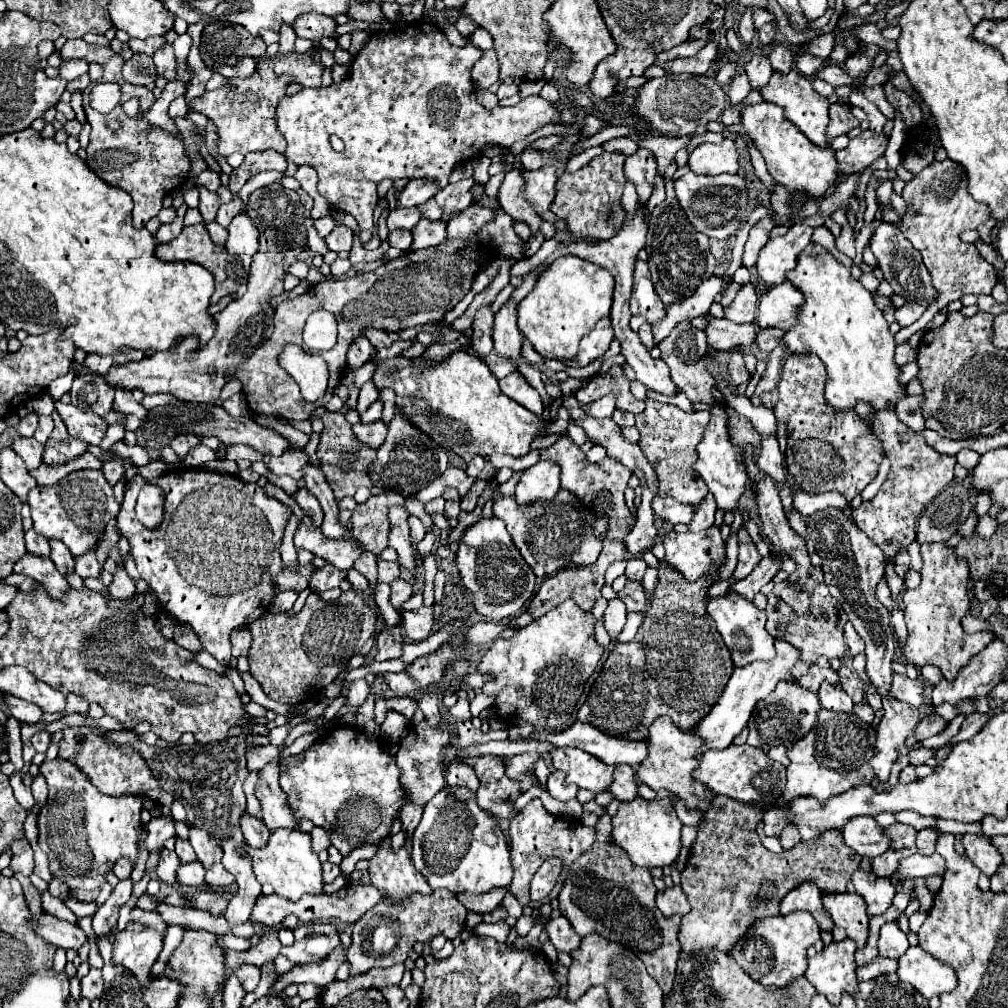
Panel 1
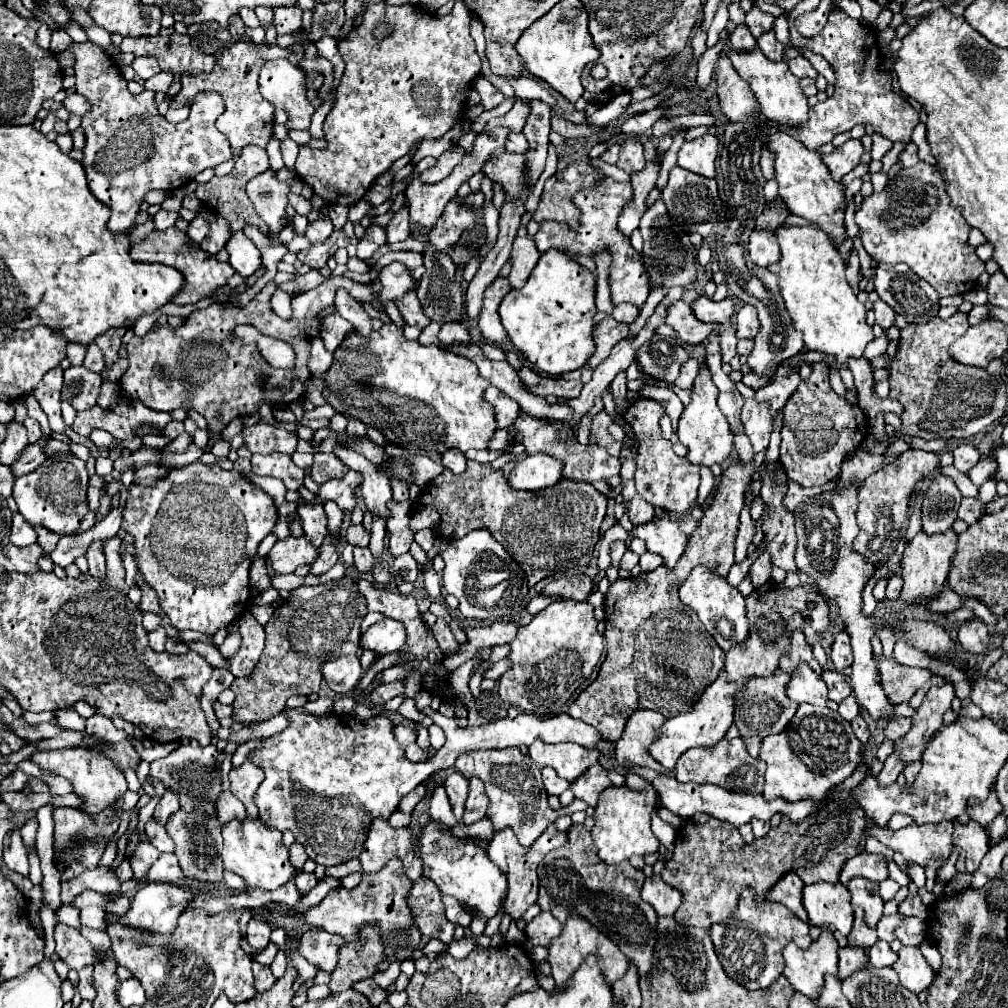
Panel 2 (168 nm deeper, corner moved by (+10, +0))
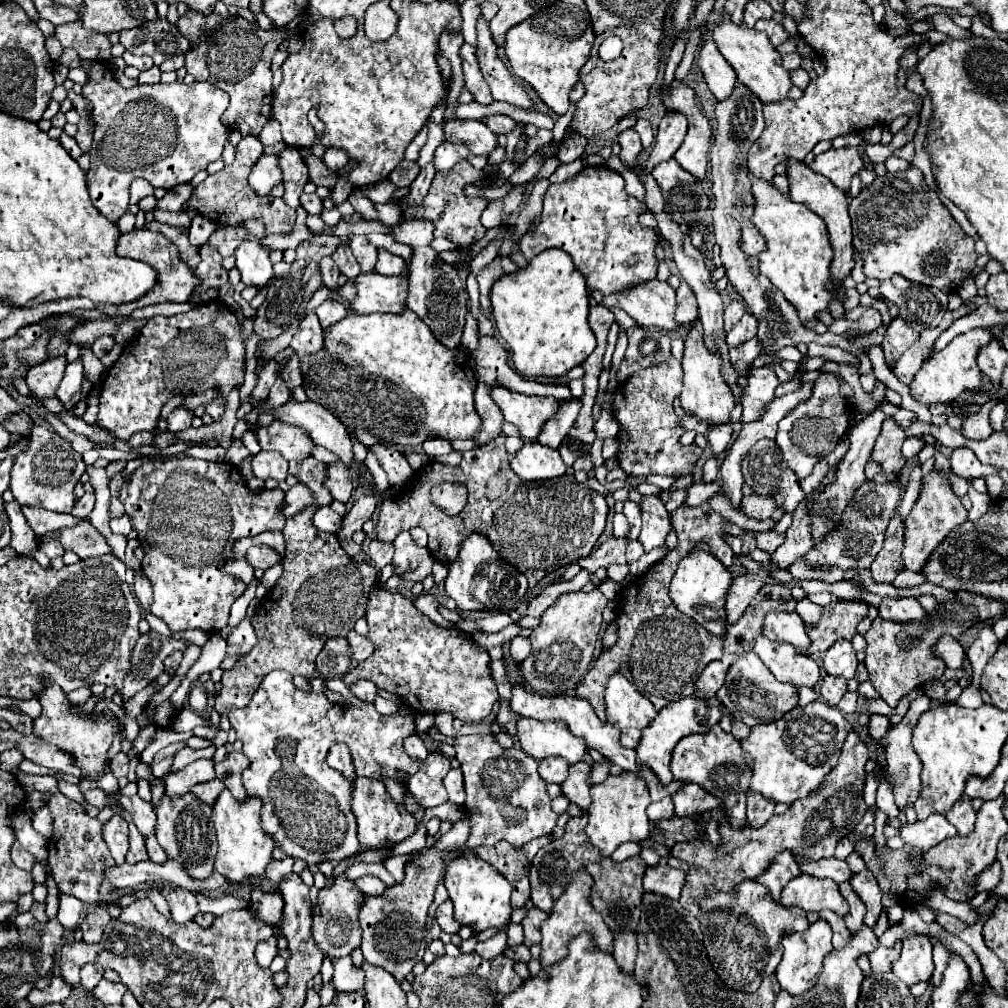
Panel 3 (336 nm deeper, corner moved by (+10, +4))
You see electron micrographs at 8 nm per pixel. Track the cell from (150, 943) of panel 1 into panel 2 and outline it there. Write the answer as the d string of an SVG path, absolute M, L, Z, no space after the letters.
M148 883L146 887L142 887L136 893L136 897L132 899L132 907L126 915L120 917L116 913L110 913L110 915L106 915L106 921L108 921L108 925L122 925L122 927L138 929L138 931L168 935L170 931L174 931L174 923L178 921L178 915L186 909L186 905L190 903L192 897L194 897L192 891L180 889L180 887L170 885L170 883Z

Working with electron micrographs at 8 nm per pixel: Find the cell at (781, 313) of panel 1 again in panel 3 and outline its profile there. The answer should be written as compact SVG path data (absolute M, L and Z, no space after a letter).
M744 313L742 319L726 333L726 345L728 347L738 347L738 345L746 343L748 339L756 337L756 331L758 331L758 323L756 323L754 315Z

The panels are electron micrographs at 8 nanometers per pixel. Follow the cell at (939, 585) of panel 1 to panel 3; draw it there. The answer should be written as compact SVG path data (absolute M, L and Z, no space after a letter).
M930 471L928 475L922 477L922 489L920 495L910 511L910 515L904 521L904 565L910 571L920 571L922 563L926 563L930 551L960 523L964 523L968 519L968 511L962 507L960 499L954 495L950 481L946 477L942 477L936 471Z

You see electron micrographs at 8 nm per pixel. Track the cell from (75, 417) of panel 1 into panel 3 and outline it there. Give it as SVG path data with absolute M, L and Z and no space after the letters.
M54 357L42 363L42 367L32 367L26 375L26 383L32 393L36 393L40 399L54 397L54 391L58 389L58 383L62 381L64 369L66 369L66 357Z

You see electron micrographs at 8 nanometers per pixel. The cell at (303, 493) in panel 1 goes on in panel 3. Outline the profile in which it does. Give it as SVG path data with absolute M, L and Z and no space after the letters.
M322 507L314 515L314 527L326 533L338 533L342 529L342 517L334 513L330 507Z

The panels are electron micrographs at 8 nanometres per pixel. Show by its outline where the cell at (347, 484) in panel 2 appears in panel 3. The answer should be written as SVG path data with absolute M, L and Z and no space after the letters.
M294 485L290 487L290 491L284 495L284 503L282 503L282 515L286 519L290 519L294 513L302 511L302 507L306 507L306 503L310 503L310 491L306 491L306 487L302 485Z

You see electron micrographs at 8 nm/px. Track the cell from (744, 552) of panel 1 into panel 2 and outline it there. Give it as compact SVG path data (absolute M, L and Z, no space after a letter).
M744 507L740 513L740 527L738 527L738 535L736 535L736 563L742 563L748 557L748 545L752 543L754 537L754 525L752 525L752 517L750 517L750 509Z

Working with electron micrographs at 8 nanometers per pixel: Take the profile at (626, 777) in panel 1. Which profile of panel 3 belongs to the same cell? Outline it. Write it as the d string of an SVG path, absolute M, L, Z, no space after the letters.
M578 761L578 763L570 765L570 775L560 785L562 795L568 797L570 803L578 805L584 811L590 807L590 783L588 783L590 771L592 771L592 767L588 763Z

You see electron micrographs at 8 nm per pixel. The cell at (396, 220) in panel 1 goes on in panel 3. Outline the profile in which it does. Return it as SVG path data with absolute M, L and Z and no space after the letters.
M354 235L350 239L350 249L356 257L356 261L360 263L362 267L362 273L372 273L374 271L374 265L376 265L376 257L378 257L378 249L374 245L364 245L364 235Z

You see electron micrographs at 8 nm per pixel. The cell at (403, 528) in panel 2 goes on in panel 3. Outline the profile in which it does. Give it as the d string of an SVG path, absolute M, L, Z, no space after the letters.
M402 531L402 533L394 539L394 547L396 547L396 553L394 553L392 565L396 567L396 569L394 569L394 575L396 575L396 577L400 577L400 579L404 579L404 581L416 583L416 581L426 579L426 577L432 573L434 557L428 553L426 547L418 547L418 545L412 541L412 537L410 537L408 531Z

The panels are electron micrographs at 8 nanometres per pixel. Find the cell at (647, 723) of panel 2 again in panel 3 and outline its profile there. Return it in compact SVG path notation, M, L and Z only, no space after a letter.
M614 673L604 691L606 699L606 719L620 727L620 743L628 749L638 745L642 729L658 715L654 705L634 689L634 685L622 675Z

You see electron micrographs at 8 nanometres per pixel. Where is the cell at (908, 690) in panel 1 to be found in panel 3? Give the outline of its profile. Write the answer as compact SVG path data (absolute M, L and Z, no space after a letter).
M954 591L956 599L946 603L936 603L936 609L928 613L928 621L888 621L876 617L872 621L866 637L866 659L864 665L870 673L870 681L880 697L896 707L898 701L908 695L912 689L928 683L930 679L940 679L946 665L942 659L932 655L932 645L936 645L944 635L958 639L966 629L974 623L1002 617L1006 607L996 599L988 599L984 595L974 595L970 591Z

